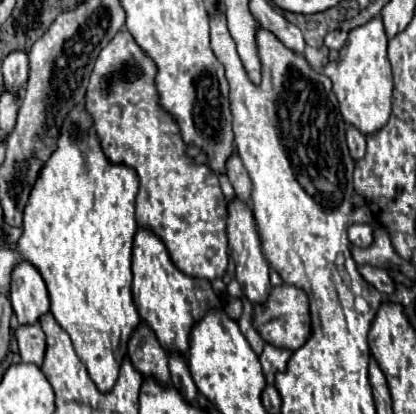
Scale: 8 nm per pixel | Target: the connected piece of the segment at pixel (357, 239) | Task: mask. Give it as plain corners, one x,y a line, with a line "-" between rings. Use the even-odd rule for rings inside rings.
353,223
349,227
349,241
357,247
369,247
373,241
373,227
365,223

